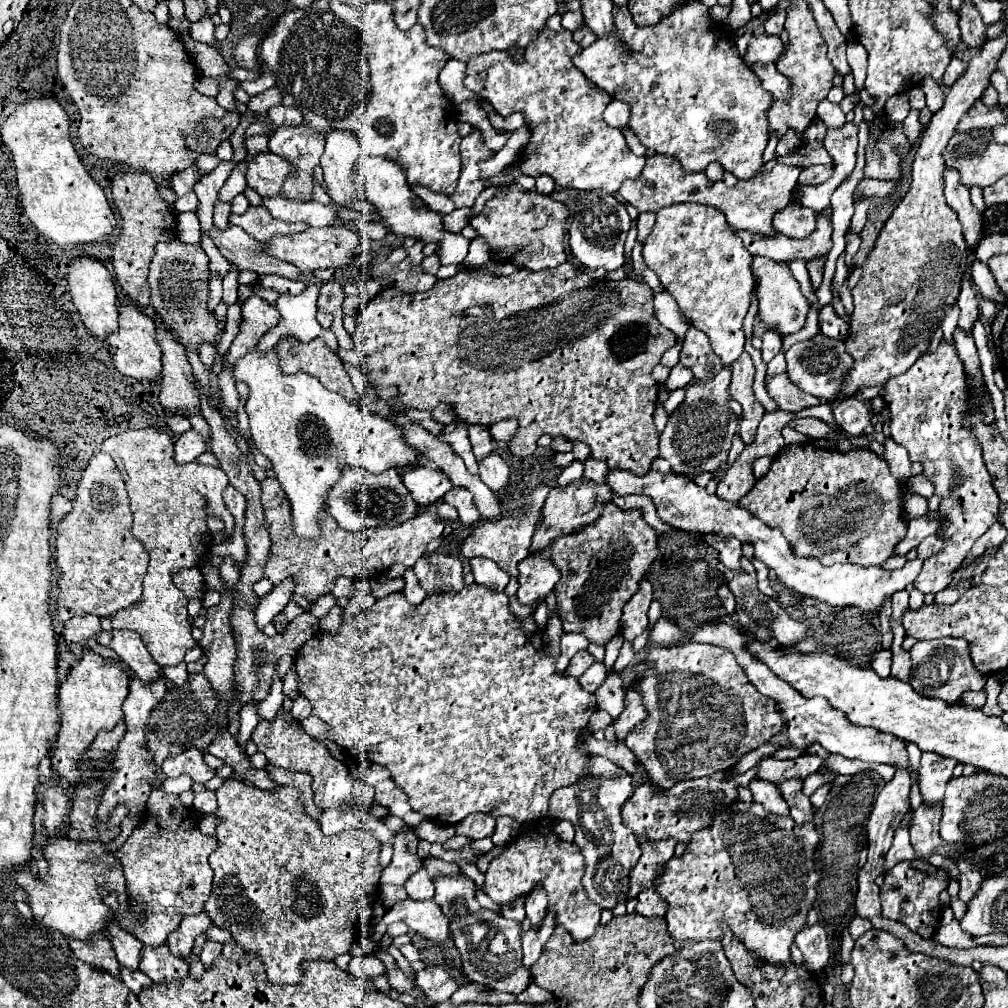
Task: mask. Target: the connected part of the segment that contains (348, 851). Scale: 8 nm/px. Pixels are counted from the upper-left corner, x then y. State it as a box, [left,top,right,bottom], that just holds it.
[204,779,380,985]

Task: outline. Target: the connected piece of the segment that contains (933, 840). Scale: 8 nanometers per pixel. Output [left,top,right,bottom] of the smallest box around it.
[910,805,942,861]

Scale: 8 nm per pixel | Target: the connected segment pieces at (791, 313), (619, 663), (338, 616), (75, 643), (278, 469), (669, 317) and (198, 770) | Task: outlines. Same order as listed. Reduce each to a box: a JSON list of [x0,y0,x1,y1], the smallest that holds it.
[[752,257,810,335],[614,643,634,673],[320,607,342,633],[64,615,116,659],[234,349,424,539],[654,291,688,345],[162,749,216,783]]

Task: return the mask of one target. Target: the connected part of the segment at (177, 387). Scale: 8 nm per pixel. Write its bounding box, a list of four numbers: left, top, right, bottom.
[158,325,202,417]

